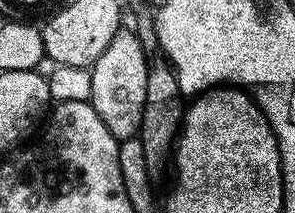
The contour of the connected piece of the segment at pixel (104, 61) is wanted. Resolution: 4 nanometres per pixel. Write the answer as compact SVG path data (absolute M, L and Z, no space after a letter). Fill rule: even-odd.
M127 27L120 28L113 39L101 51L91 71L90 103L97 115L105 123L108 131L120 143L134 138L141 127L141 115L145 111L145 79L149 64L148 50L137 39L137 35Z

